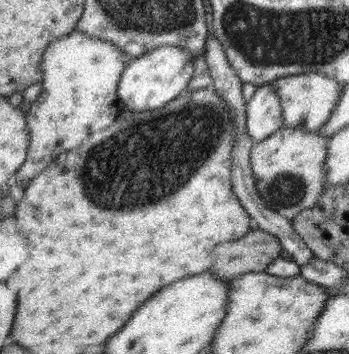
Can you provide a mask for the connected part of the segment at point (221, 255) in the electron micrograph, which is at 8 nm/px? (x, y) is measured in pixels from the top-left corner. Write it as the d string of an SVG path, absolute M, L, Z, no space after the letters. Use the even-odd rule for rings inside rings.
M262 229L250 230L247 235L236 238L234 241L221 242L219 247L215 246L215 263L213 263L213 274L228 282L234 275L247 272L263 272L268 263L281 255L281 243L274 235Z

